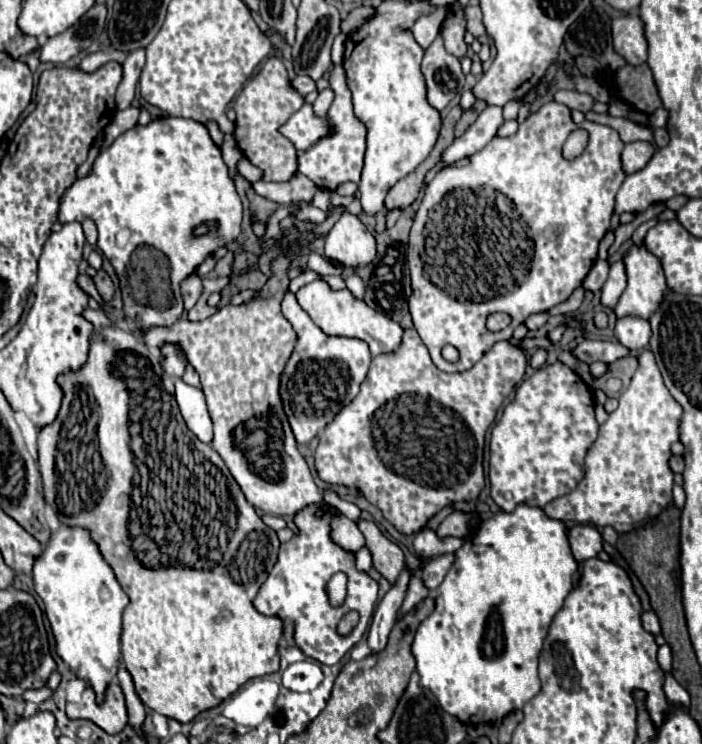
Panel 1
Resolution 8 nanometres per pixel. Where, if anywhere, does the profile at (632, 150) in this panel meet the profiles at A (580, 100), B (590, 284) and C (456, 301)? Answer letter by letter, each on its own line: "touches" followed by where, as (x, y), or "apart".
A: apart
B: apart
C: touches (620, 160)

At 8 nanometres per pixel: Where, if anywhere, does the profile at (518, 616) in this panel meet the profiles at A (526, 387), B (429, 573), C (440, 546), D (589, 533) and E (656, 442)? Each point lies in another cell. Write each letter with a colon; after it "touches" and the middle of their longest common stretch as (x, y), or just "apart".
A: touches (523, 503)
B: touches (446, 573)
C: touches (459, 547)
D: touches (570, 547)
E: touches (552, 517)

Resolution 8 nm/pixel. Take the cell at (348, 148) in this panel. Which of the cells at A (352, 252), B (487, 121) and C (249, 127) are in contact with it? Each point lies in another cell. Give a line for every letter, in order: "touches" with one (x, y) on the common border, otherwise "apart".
A: apart
B: apart
C: touches (297, 162)

